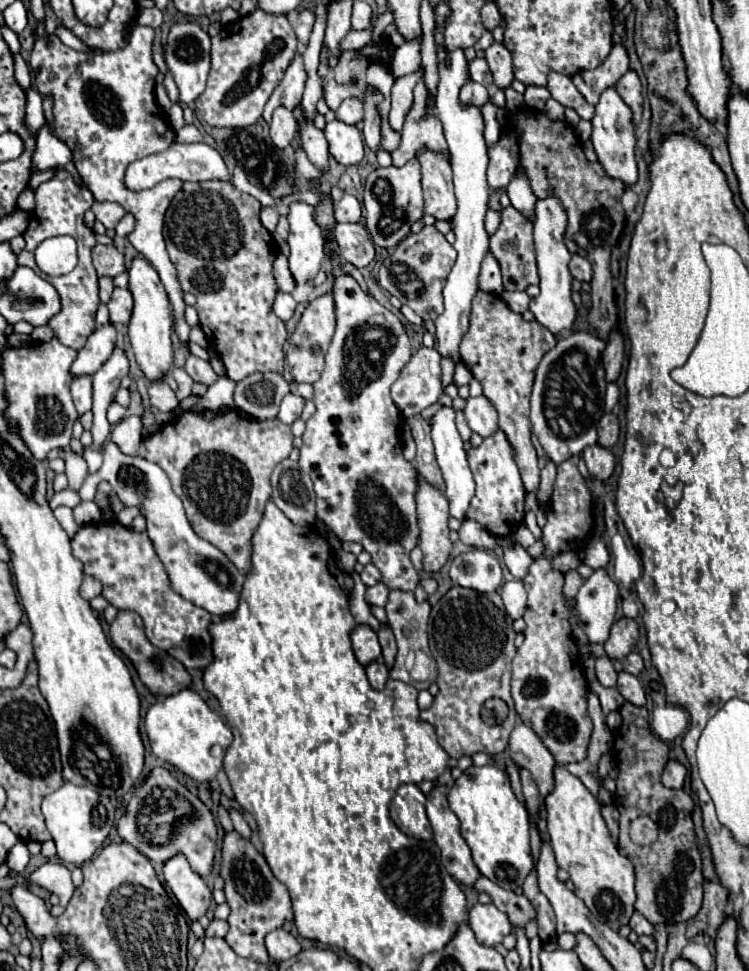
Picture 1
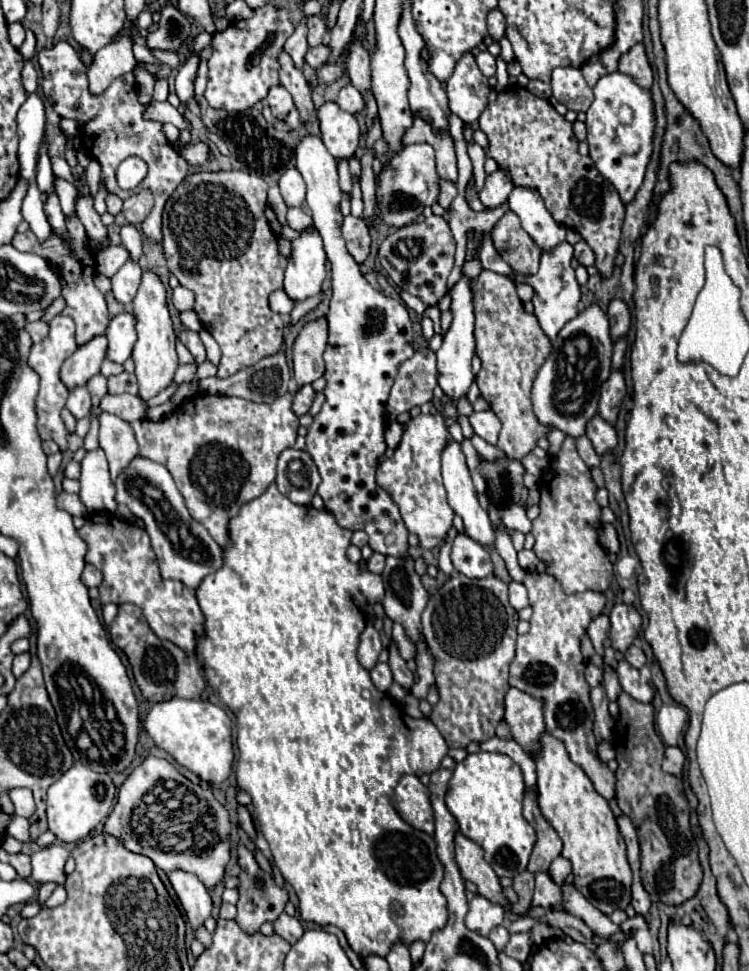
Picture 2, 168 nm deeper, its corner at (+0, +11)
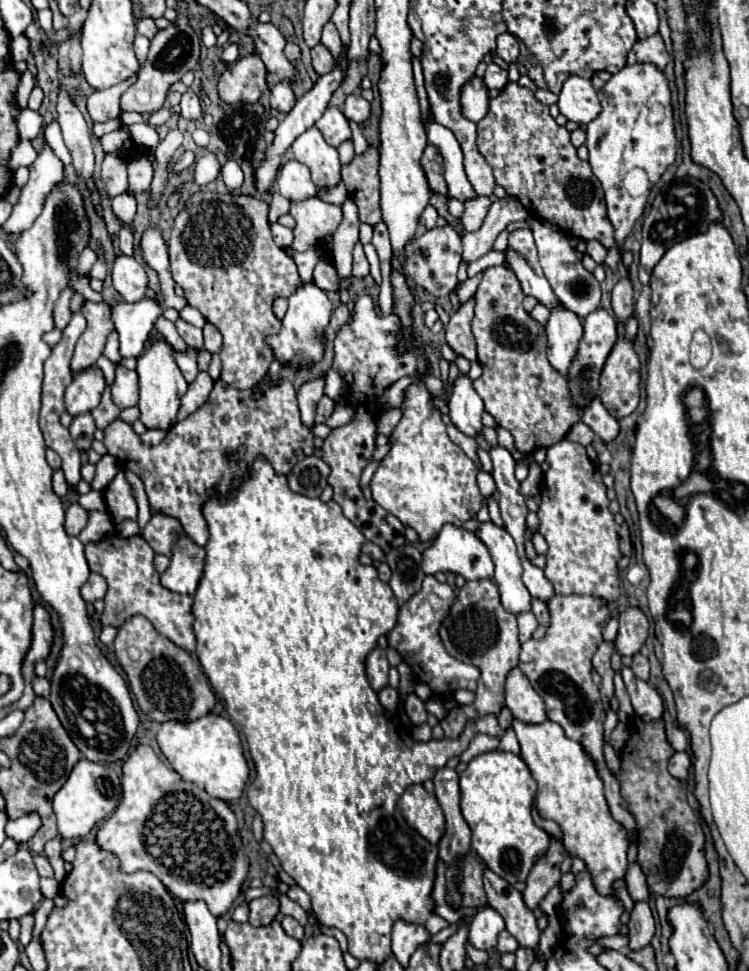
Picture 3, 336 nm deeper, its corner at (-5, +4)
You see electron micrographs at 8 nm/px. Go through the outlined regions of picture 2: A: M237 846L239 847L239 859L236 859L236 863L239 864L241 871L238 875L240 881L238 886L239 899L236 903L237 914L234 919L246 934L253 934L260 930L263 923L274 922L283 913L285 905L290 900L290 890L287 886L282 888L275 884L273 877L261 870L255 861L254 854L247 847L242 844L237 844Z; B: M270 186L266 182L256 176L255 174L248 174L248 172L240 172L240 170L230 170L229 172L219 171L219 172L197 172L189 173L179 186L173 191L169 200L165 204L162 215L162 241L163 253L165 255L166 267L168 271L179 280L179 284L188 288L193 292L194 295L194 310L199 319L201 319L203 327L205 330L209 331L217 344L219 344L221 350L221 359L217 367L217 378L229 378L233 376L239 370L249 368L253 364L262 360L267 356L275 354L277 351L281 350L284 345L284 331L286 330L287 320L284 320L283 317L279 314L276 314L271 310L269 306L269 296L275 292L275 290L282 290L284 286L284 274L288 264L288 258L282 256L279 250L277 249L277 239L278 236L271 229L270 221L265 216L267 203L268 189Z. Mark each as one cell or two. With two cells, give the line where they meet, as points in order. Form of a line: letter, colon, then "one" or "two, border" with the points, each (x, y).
A: one
B: one

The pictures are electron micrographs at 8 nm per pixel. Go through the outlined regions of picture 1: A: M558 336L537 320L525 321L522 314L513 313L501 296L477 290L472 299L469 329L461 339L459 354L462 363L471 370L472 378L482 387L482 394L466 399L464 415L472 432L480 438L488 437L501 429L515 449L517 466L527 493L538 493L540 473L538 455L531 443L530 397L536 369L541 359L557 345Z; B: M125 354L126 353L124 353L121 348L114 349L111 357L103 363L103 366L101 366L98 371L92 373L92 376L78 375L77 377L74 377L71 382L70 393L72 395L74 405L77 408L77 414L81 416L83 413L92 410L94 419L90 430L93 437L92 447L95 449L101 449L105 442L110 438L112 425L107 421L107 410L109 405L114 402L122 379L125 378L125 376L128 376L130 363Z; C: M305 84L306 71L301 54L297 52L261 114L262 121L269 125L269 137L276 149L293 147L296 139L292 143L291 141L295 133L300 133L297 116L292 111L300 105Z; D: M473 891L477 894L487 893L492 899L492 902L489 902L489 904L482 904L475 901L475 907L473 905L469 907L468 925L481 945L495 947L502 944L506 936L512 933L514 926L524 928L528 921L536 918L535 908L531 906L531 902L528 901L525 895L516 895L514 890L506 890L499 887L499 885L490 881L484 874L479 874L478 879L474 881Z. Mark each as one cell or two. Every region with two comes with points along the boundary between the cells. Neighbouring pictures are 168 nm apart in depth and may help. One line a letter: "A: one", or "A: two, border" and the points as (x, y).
A: two, border (482, 393), (496, 410), (498, 428)
B: two, border (92, 376), (91, 393), (92, 409)
C: two, border (291, 112), (287, 108), (278, 107), (272, 113), (269, 125)
D: two, border (492, 903), (505, 914), (513, 926)

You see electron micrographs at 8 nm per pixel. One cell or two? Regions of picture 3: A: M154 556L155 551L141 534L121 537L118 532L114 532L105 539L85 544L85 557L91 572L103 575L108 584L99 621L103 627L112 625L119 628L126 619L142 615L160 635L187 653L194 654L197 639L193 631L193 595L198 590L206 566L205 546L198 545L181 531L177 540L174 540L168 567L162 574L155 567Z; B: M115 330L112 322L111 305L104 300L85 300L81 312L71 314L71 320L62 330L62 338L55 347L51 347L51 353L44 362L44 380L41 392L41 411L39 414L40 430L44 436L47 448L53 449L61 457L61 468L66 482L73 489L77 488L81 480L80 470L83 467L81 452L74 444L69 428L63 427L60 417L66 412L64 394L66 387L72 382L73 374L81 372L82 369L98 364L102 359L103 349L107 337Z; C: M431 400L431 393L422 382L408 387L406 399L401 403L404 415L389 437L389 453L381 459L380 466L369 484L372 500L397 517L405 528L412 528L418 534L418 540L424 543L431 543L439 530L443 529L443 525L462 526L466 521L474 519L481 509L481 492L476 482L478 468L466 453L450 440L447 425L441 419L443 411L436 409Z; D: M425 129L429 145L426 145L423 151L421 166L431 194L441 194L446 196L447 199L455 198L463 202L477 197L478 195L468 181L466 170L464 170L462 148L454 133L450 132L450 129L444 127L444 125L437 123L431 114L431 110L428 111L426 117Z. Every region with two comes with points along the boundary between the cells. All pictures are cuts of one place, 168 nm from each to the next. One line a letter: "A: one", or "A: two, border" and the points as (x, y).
A: two, border (161, 574), (159, 580), (165, 588), (174, 592), (189, 594), (192, 597)
B: two, border (81, 311), (86, 326), (77, 338), (70, 357), (70, 370), (73, 373)
C: one
D: two, border (429, 144), (438, 151), (442, 158), (442, 176), (446, 183), (446, 191), (449, 197)

